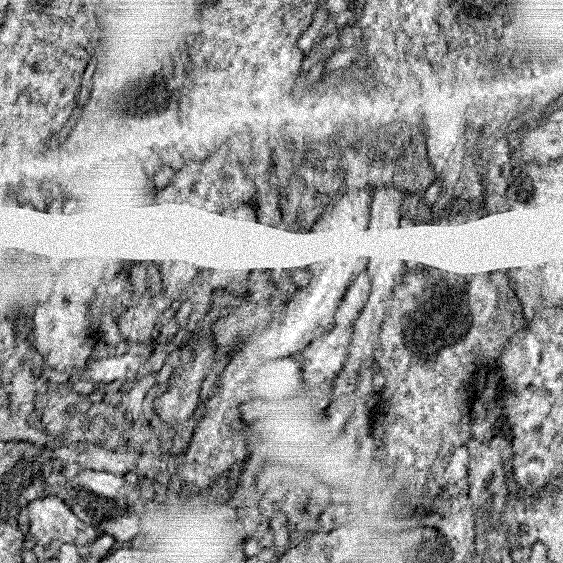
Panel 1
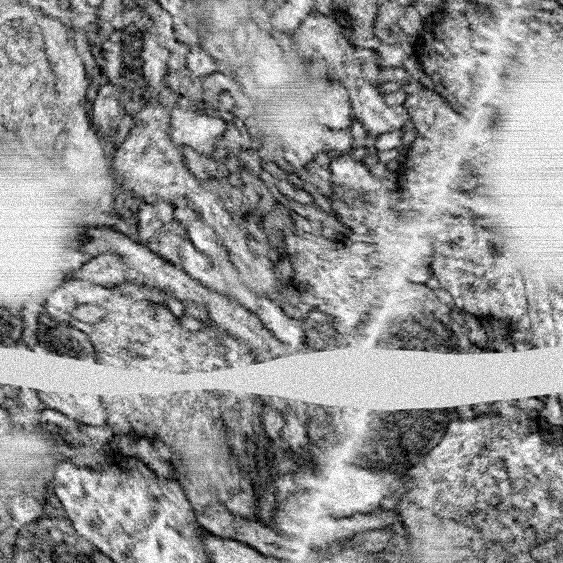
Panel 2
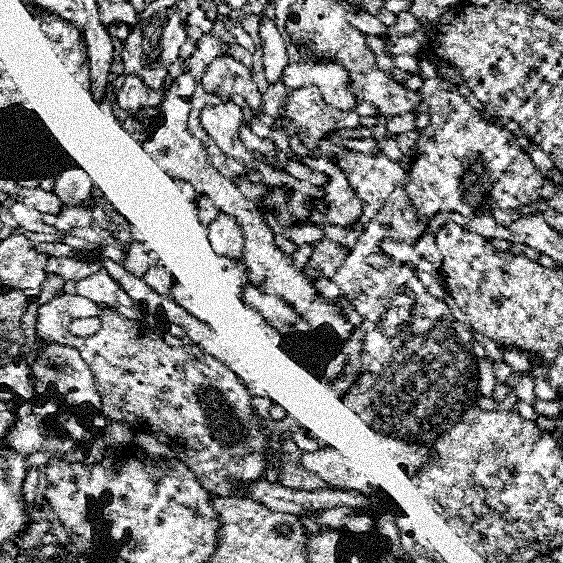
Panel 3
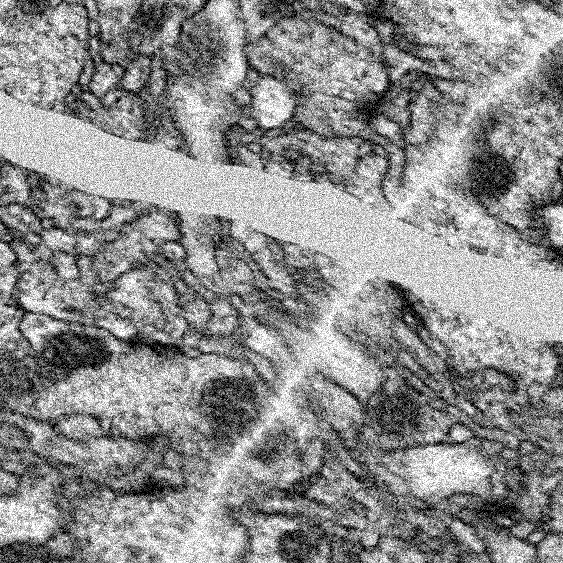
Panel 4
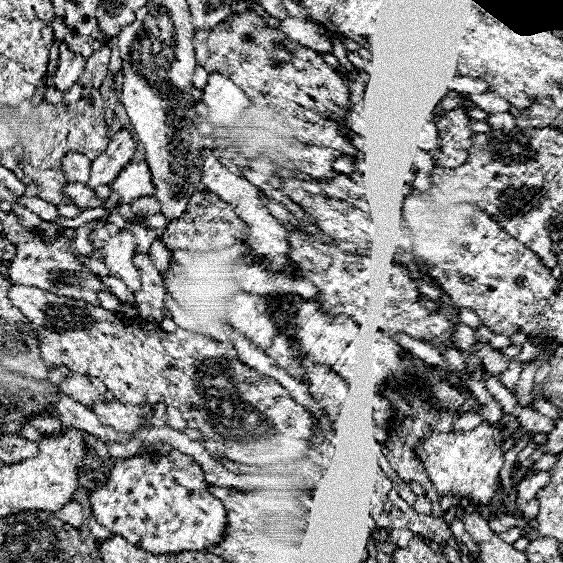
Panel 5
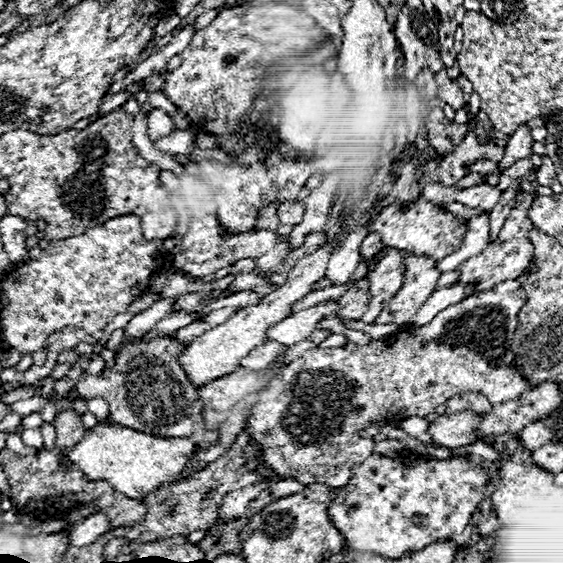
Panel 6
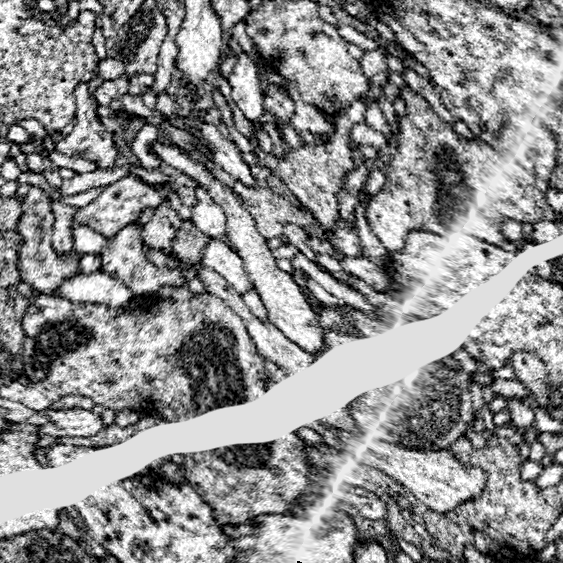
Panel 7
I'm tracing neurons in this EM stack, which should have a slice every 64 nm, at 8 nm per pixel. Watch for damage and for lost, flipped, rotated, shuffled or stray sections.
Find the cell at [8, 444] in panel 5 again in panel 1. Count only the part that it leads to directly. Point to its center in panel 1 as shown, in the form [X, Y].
[521, 555]

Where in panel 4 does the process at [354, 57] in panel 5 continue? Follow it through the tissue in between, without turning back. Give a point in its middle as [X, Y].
[432, 54]

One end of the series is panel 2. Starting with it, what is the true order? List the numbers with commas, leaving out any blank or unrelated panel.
2, 3, 1, 7, 6, 4, 5

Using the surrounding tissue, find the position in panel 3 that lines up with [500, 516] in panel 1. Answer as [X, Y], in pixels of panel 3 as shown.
[21, 436]

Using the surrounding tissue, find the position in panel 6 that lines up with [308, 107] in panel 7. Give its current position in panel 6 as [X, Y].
[233, 123]

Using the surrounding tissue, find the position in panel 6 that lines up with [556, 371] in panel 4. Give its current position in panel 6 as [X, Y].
[3, 327]

